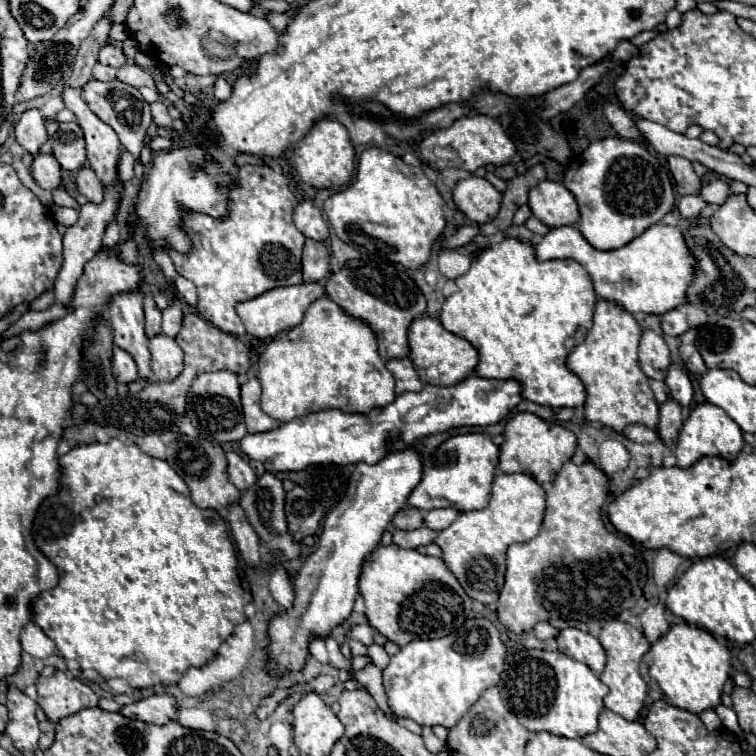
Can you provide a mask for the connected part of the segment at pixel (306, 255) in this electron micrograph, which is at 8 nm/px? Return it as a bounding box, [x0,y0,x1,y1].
[303,239,329,281]

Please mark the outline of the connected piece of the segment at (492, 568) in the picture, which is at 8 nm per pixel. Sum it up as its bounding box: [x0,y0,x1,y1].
[435,473,545,605]

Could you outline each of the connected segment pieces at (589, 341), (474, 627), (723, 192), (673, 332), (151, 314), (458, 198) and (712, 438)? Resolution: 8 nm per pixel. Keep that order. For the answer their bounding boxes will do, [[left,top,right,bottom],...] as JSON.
[[567,299,659,433],[383,619,505,727],[701,179,729,203],[661,309,689,337],[145,295,161,337],[453,175,501,225],[675,403,743,467]]

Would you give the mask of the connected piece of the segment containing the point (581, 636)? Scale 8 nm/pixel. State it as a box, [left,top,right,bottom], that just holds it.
[557,629,605,673]

